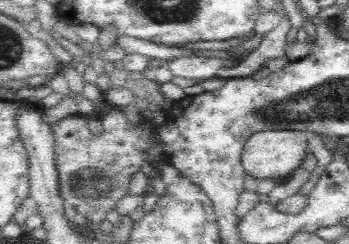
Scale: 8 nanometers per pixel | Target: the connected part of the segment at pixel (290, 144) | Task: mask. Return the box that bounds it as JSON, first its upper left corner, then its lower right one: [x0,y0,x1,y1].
[242,130,308,180]

